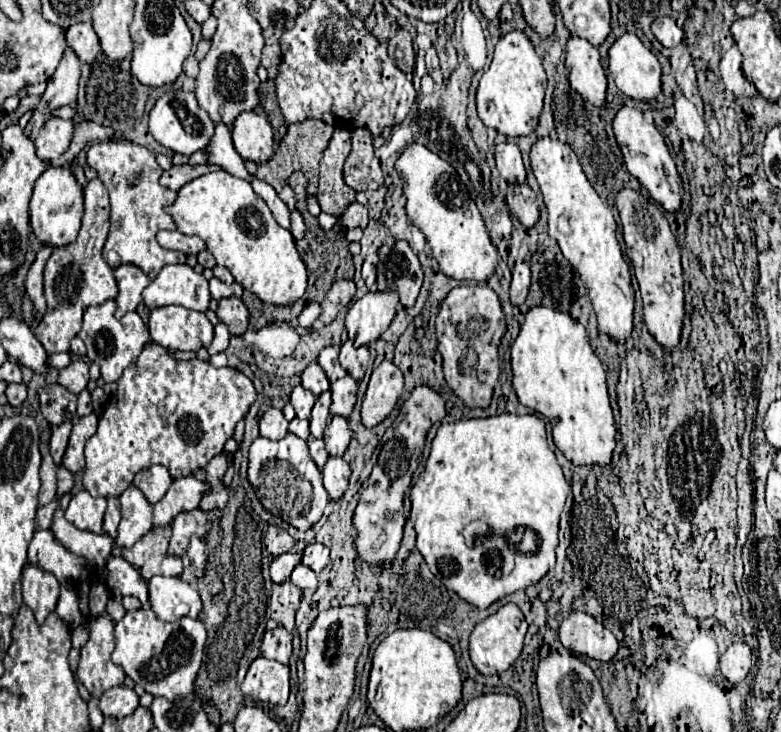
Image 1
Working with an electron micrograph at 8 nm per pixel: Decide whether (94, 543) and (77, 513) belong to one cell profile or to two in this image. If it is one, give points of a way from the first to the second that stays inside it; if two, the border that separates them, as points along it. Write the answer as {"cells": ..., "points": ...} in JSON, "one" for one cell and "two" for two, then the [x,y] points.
{"cells":"two","points":[[73,494],[72,500],[69,501],[65,511],[66,520],[80,530],[95,532],[96,534],[103,533]]}

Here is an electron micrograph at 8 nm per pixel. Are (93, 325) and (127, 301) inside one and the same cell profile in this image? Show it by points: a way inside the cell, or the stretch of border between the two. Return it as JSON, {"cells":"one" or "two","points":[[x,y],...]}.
{"cells":"two","points":[[115,299],[117,304],[115,317],[118,317],[120,319],[123,318],[128,312],[136,311]]}

